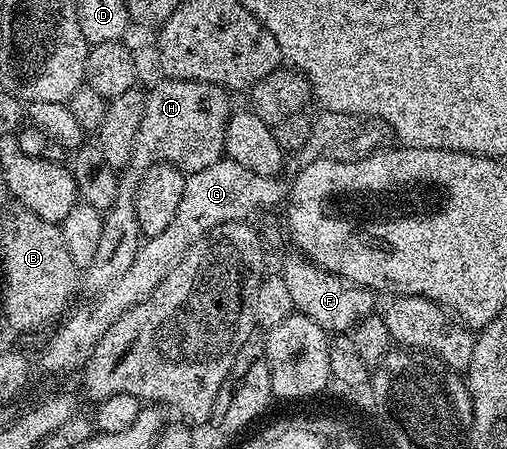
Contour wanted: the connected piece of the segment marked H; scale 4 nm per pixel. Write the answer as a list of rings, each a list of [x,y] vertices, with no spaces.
[[[163,79],[145,95],[142,121],[130,160],[120,174],[118,197],[105,211],[97,251],[78,278],[81,291],[95,296],[104,291],[134,262],[142,241],[138,228],[136,190],[145,172],[155,165],[176,166],[189,174],[210,167],[224,156],[225,128],[230,107],[225,87],[213,82]]]

